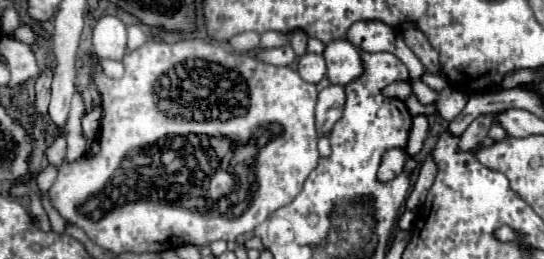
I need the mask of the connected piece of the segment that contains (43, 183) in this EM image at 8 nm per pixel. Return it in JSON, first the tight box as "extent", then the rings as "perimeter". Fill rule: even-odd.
{"extent":[37,166,57,192],"perimeter":[[[47,166],[39,176],[37,176],[37,186],[41,192],[49,192],[51,184],[55,182],[55,176],[57,176],[57,168],[55,166]]]}

